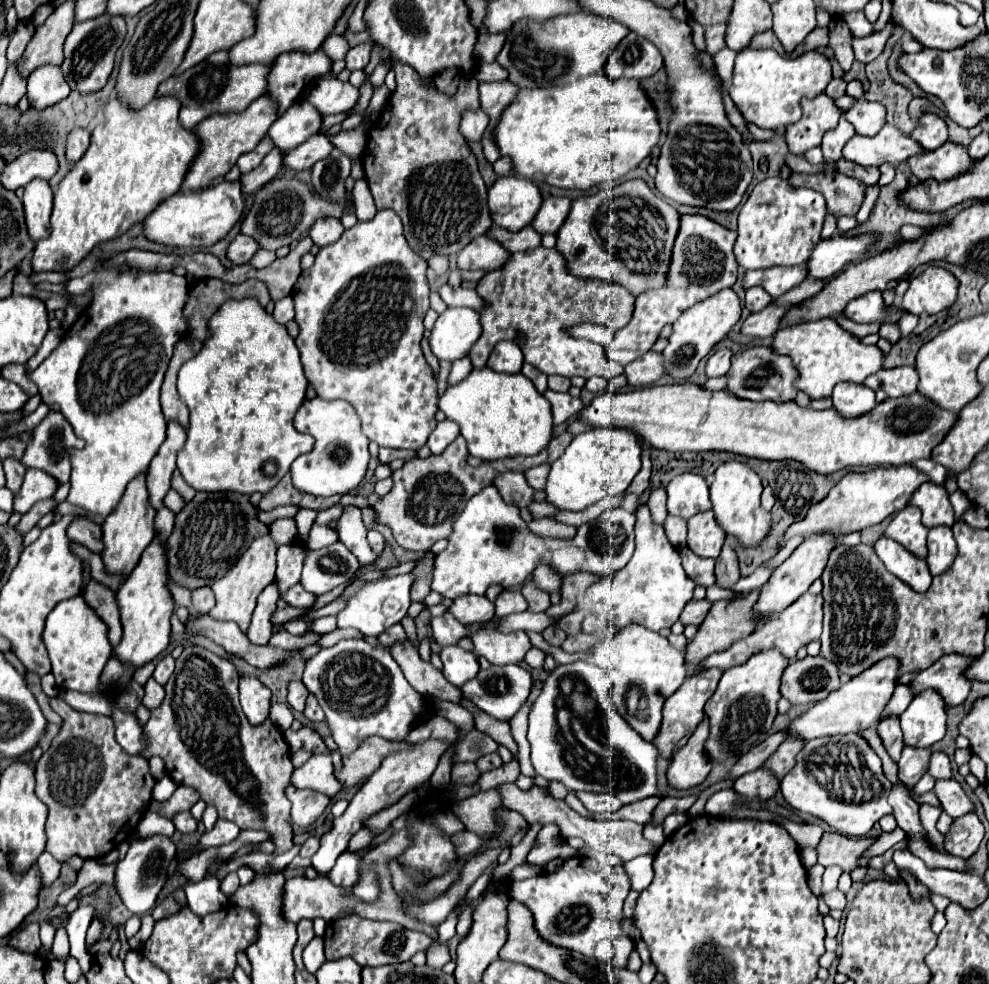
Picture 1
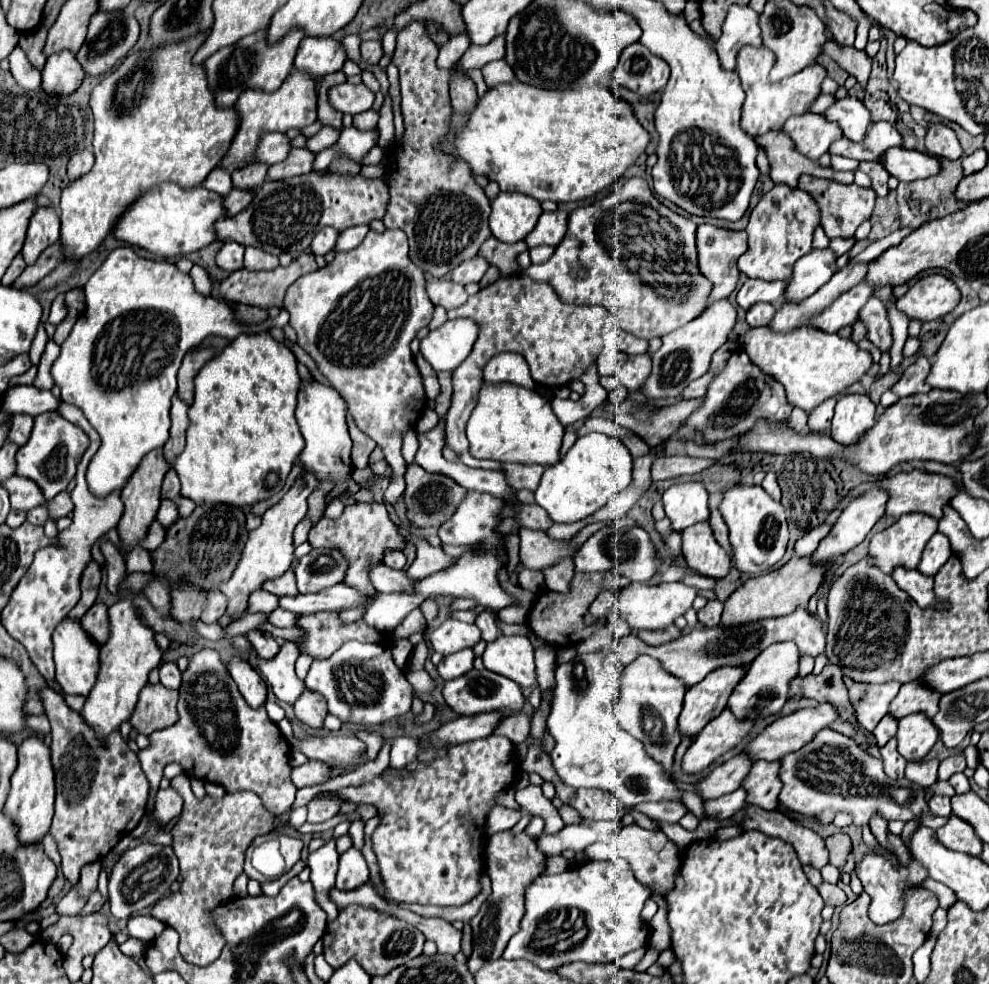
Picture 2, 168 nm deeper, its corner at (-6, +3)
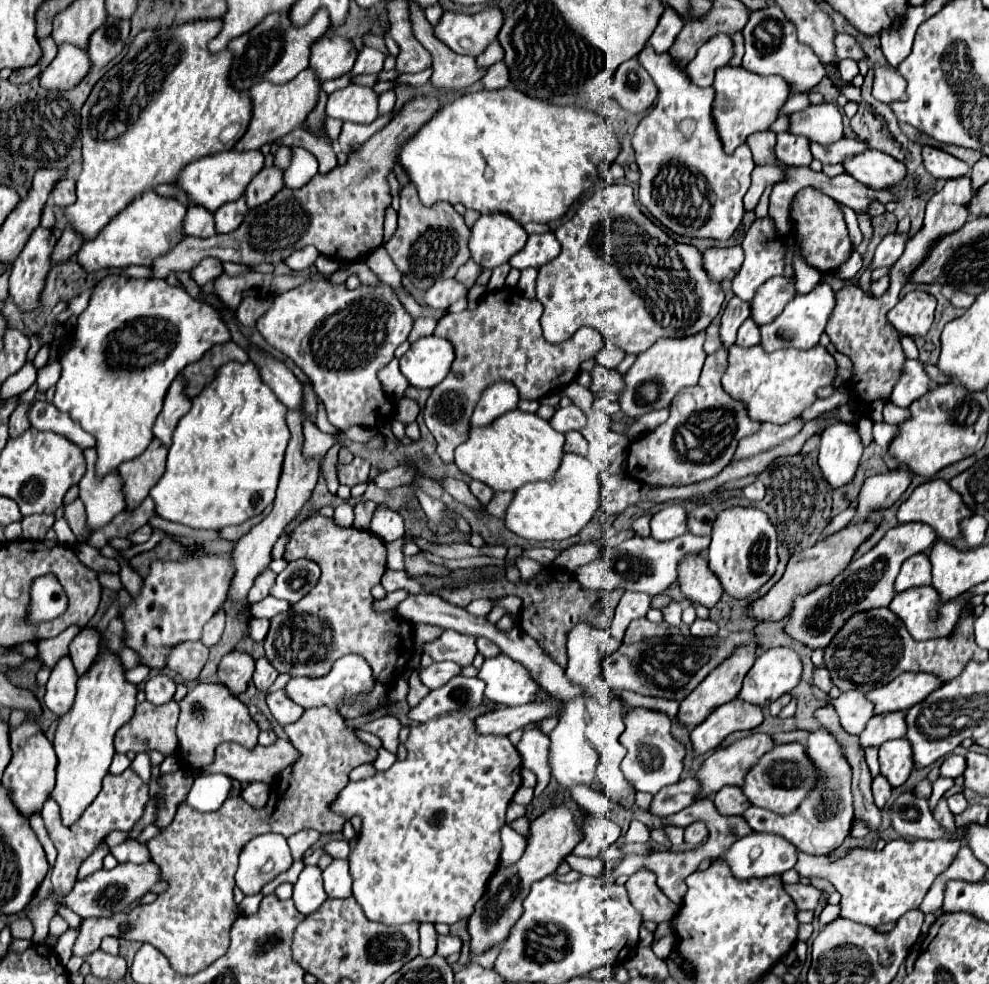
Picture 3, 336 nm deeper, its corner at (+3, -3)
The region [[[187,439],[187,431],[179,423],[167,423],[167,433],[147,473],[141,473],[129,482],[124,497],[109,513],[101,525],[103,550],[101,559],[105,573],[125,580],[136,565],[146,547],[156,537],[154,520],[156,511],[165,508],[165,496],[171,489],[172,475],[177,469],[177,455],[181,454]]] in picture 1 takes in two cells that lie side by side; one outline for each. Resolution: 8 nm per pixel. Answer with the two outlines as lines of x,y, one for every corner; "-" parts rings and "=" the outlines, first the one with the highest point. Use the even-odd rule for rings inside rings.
167,423
167,433
160,449
146,473
149,504
155,511
165,508
165,496
171,489
172,475
177,469
177,455
181,454
187,431
179,423
=
141,473
129,482
124,492
124,497
101,525
103,543
101,559
105,573
121,577
123,580
130,576
132,570
138,565
144,550
156,537
155,517
156,511
149,504
146,473

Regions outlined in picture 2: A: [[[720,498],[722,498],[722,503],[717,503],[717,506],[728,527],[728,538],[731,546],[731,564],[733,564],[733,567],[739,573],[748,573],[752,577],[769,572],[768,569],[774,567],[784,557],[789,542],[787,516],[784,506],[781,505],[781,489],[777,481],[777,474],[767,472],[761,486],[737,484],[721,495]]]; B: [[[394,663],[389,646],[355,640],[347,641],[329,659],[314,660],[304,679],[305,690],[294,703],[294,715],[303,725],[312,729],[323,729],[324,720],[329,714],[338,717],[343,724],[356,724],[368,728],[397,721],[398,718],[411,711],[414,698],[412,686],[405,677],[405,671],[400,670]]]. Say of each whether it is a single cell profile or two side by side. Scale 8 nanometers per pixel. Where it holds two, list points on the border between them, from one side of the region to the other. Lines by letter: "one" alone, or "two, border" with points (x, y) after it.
A: two, border (760, 488), (763, 488), (780, 502)
B: two, border (305, 689), (318, 692), (325, 699), (329, 713)

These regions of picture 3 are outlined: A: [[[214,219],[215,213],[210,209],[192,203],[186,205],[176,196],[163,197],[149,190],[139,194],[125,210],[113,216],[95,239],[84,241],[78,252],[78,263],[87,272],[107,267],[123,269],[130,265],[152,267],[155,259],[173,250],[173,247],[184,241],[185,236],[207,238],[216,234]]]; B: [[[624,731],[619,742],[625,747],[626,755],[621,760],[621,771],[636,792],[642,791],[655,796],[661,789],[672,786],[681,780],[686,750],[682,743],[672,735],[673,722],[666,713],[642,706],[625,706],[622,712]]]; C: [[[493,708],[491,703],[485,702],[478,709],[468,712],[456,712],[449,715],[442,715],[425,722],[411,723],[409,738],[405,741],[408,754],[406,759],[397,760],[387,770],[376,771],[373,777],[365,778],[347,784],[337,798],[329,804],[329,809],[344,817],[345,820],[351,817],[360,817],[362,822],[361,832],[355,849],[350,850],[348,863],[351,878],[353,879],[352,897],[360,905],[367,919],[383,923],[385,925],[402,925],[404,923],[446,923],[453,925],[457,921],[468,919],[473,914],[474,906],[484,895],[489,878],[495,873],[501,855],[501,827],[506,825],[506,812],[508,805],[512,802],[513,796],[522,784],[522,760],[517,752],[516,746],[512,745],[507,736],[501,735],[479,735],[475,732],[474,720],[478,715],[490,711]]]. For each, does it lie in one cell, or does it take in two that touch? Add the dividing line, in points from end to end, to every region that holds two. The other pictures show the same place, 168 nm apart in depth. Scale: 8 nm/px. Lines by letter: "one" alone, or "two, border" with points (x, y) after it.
A: two, border (188, 205), (183, 221), (183, 232), (186, 235)
B: one
C: one

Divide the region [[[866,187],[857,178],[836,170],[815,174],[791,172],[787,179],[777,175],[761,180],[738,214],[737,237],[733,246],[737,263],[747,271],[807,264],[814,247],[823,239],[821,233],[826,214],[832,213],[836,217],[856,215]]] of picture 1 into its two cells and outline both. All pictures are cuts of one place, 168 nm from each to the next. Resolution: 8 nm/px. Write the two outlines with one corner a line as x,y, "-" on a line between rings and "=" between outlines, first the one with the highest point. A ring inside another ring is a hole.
836,170
815,174
791,172
787,181
794,187
810,188
820,192
826,200
827,213
832,213
836,217
856,215
861,208
867,187
857,178
846,176
=
777,175
761,180
750,192
738,214
737,237
733,246
734,256
742,268
757,270
773,266
795,266
807,264
814,247
823,237
821,236
827,205
824,195
817,190
804,187
794,187
783,175

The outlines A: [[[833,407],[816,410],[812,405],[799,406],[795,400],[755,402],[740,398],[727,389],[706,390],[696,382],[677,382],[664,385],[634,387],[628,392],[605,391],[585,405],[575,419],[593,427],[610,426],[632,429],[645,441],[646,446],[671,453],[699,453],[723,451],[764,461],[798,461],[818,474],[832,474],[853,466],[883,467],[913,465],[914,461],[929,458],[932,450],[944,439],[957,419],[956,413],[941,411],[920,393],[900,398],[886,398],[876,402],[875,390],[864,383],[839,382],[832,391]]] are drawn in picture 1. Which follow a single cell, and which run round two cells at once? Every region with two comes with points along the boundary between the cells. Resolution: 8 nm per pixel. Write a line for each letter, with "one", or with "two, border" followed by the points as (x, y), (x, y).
A: two, border (877, 404), (862, 415), (852, 417), (845, 416), (833, 407)

